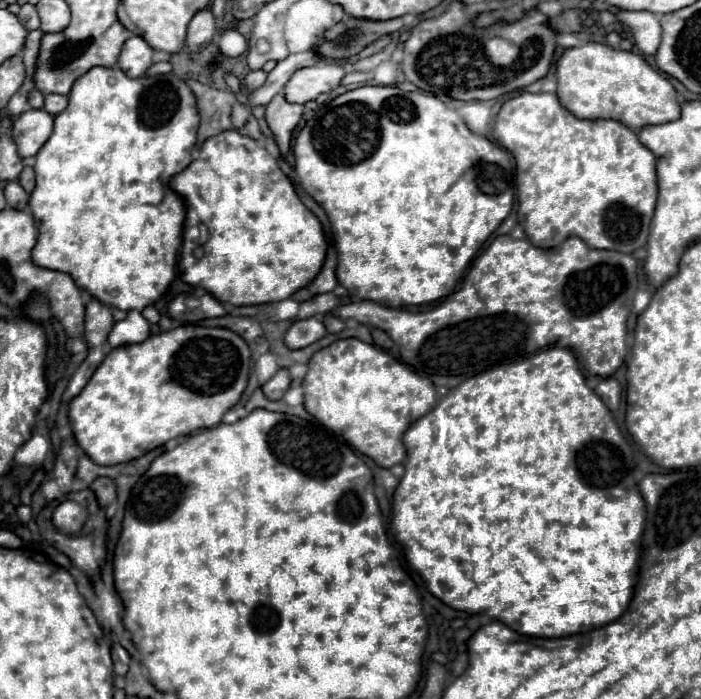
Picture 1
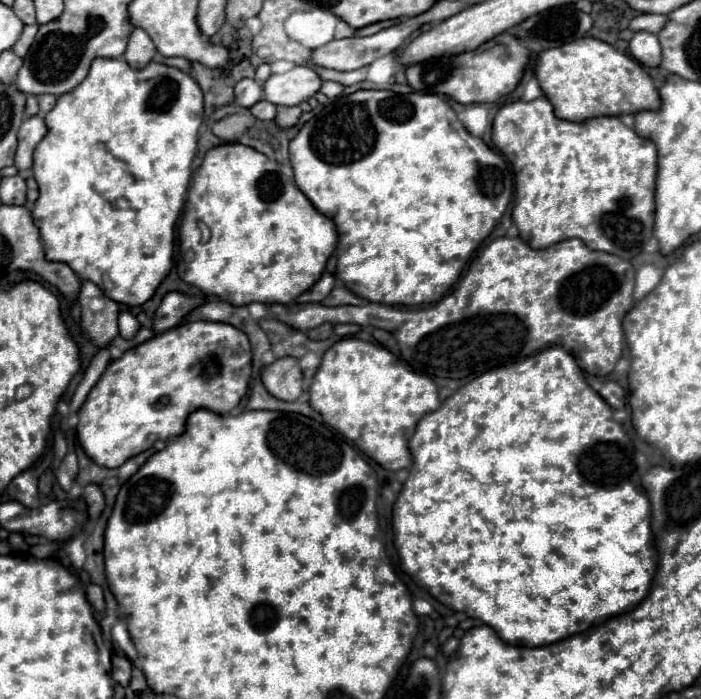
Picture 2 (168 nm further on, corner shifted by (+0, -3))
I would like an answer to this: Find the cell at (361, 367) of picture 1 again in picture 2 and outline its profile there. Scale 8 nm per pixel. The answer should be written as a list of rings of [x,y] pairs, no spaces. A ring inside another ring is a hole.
[[[349,337],[325,351],[309,387],[309,405],[383,469],[399,471],[411,465],[407,441],[419,419],[439,409],[441,401],[431,377],[413,371],[385,347]]]

